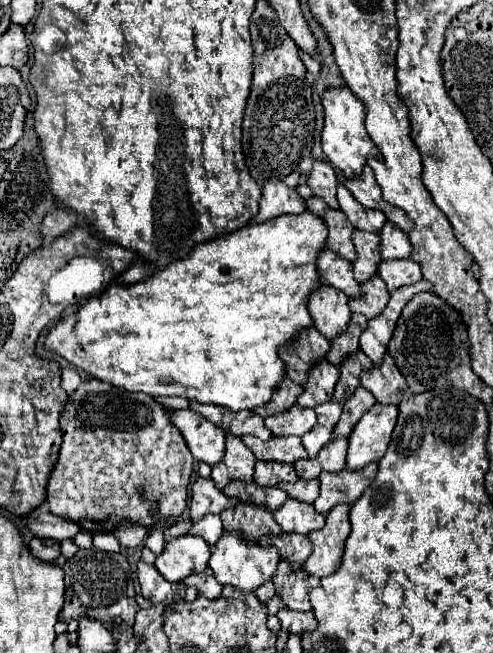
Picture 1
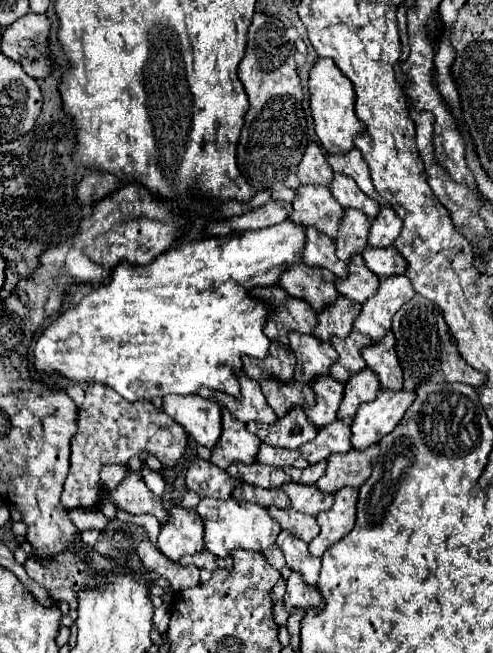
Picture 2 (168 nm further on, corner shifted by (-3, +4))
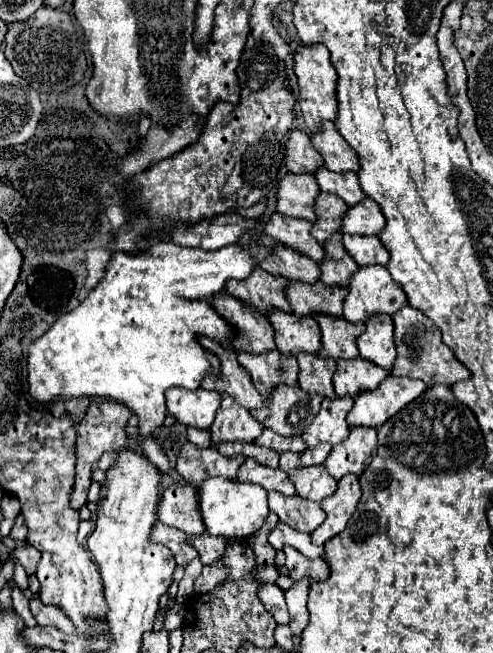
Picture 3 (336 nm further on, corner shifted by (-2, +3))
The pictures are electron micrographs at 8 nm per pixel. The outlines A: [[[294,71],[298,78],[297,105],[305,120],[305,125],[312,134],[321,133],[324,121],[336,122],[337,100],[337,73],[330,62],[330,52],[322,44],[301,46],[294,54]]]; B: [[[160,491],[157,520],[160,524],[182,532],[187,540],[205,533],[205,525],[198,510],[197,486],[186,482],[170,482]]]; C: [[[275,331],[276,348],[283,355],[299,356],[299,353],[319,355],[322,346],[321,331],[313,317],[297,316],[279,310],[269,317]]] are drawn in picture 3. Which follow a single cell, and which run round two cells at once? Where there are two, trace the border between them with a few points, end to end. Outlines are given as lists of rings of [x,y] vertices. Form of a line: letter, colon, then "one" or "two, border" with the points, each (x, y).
A: one
B: one
C: one

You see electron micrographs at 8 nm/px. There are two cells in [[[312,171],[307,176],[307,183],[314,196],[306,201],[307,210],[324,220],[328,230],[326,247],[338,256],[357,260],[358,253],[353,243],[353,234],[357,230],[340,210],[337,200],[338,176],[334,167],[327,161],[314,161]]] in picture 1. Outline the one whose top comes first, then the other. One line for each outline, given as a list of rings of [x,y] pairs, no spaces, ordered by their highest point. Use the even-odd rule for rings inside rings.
[[[314,161],[312,171],[307,176],[310,189],[318,198],[322,198],[330,208],[338,210],[337,200],[338,176],[334,167],[327,161]]]
[[[314,195],[306,201],[307,210],[316,214],[324,220],[328,230],[326,247],[330,251],[336,252],[338,256],[350,260],[352,263],[357,260],[358,253],[353,243],[353,234],[357,230],[352,223],[347,220],[342,210],[334,210],[318,196]]]

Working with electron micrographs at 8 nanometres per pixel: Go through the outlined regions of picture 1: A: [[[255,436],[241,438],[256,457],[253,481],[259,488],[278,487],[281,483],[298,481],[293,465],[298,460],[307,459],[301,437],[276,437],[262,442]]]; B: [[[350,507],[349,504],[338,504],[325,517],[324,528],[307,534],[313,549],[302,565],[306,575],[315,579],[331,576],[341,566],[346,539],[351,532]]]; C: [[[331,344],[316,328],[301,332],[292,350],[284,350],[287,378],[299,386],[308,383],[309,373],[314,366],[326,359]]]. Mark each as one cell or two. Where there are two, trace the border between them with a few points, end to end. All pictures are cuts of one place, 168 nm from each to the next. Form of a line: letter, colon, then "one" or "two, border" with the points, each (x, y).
A: two, border (257, 461), (263, 460), (292, 465)
B: one
C: one

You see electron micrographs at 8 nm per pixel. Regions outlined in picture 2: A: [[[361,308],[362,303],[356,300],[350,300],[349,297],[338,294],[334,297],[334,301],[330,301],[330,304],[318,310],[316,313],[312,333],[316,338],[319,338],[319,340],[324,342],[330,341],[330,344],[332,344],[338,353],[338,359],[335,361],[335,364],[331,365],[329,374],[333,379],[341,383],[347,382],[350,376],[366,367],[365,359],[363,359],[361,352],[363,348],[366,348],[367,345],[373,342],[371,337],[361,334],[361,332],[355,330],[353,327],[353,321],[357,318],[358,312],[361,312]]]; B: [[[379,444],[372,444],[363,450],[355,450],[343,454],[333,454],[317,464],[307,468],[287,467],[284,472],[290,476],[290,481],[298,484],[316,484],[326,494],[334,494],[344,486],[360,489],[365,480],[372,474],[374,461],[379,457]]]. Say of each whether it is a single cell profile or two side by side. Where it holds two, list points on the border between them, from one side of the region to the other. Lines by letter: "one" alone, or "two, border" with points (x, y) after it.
A: two, border (354, 329), (344, 337), (334, 335), (330, 340)
B: two, border (326, 460), (326, 467), (316, 480), (316, 483)

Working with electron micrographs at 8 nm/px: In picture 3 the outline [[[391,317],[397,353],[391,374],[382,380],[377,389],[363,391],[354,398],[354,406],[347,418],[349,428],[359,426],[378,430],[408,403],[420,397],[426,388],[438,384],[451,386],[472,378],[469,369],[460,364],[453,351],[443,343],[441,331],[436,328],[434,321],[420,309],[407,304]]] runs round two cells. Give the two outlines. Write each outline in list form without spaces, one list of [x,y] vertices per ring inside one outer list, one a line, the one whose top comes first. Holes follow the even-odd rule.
[[[407,304],[396,311],[392,317],[394,326],[394,342],[397,357],[394,361],[391,374],[396,377],[411,377],[411,379],[420,379],[428,387],[433,385],[445,384],[454,385],[454,383],[466,381],[472,378],[469,369],[460,364],[453,351],[442,341],[441,331],[437,329],[434,321],[429,319],[420,309],[412,308]]]
[[[388,374],[386,379],[378,385],[377,389],[372,391],[363,391],[360,395],[354,398],[354,406],[350,413],[348,413],[348,426],[349,428],[372,428],[378,430],[380,426],[384,425],[386,421],[394,417],[398,411],[406,407],[408,403],[417,399],[426,391],[428,385],[420,379],[411,379],[411,377],[396,377]]]

